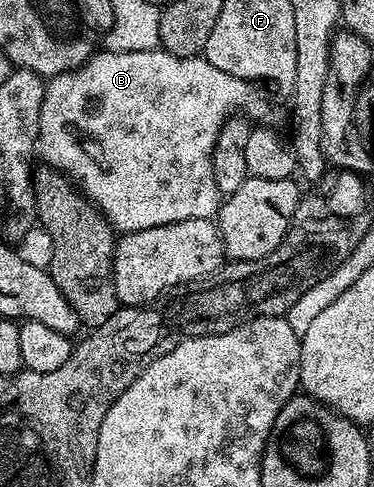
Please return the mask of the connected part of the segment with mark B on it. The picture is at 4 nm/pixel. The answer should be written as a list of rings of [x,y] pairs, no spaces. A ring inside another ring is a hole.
[[[156,47],[151,50],[127,51],[126,53],[97,51],[81,66],[80,69],[72,69],[70,73],[60,73],[45,85],[45,97],[42,100],[42,111],[39,115],[38,137],[36,144],[36,156],[42,157],[48,168],[64,173],[70,181],[74,182],[78,189],[97,206],[97,210],[109,220],[110,225],[118,234],[124,235],[143,231],[147,227],[159,227],[170,225],[183,219],[199,219],[203,215],[201,209],[201,193],[209,201],[216,202],[219,194],[213,188],[213,168],[211,157],[215,147],[215,139],[219,139],[219,131],[223,123],[229,117],[244,115],[250,119],[265,123],[269,117],[269,101],[260,93],[258,86],[252,81],[243,81],[235,75],[227,75],[227,71],[219,71],[204,56],[176,57]]]

